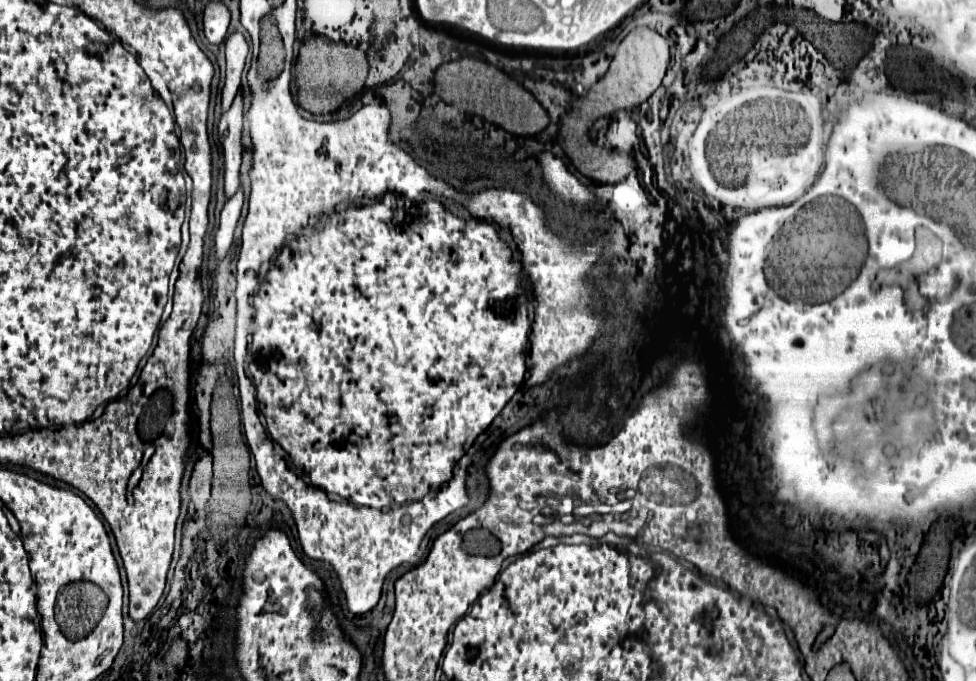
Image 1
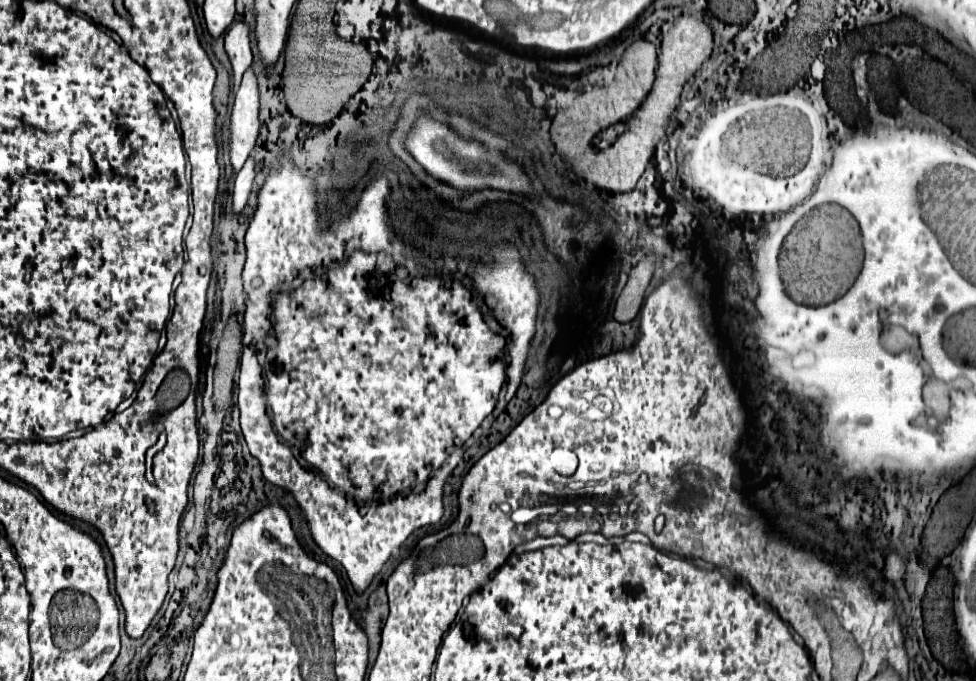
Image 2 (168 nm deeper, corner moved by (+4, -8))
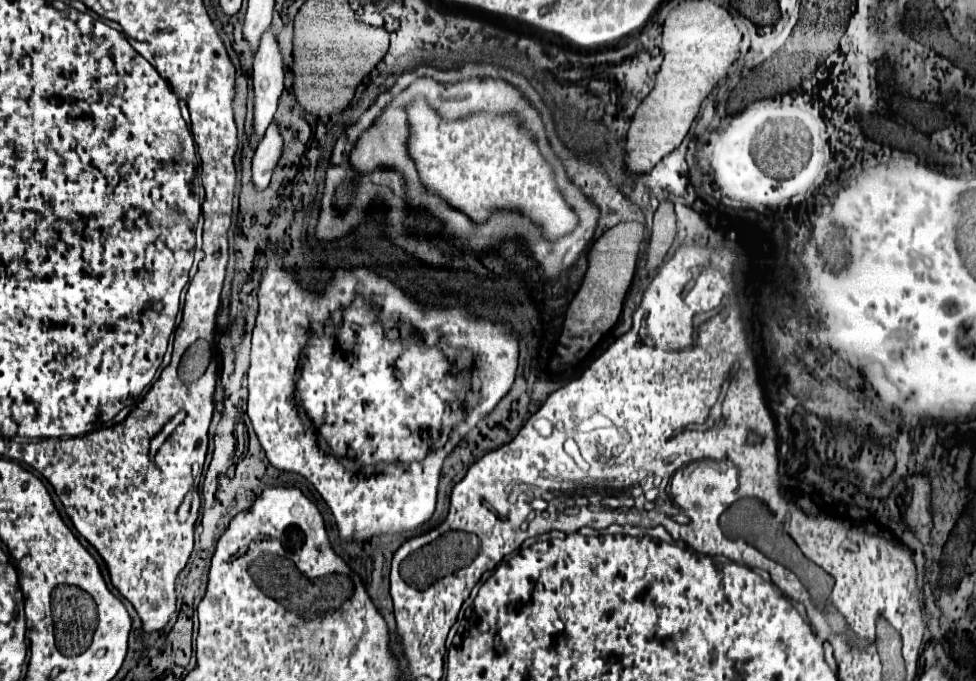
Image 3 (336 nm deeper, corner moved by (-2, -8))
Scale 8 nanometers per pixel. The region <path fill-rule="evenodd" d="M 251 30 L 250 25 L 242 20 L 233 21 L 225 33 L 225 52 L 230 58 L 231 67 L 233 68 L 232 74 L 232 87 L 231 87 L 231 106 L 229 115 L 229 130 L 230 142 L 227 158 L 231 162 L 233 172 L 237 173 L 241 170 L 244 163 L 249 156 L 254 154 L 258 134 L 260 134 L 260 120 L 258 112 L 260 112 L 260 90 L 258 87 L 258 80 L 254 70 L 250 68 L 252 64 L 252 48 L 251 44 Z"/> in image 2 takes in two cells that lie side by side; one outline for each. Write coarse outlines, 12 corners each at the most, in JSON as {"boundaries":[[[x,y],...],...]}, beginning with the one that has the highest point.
{"boundaries":[[[233,21],[225,33],[231,97],[252,64],[250,25]],[[252,68],[231,100],[227,158],[233,172],[254,154],[260,90]]]}

